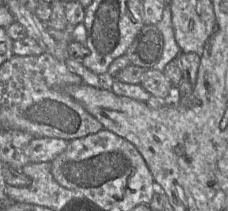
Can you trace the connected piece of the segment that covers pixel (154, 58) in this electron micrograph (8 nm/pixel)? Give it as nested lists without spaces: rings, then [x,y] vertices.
[[[144,25],[125,54],[130,64],[152,69],[158,65],[163,48],[163,35],[157,26]]]

